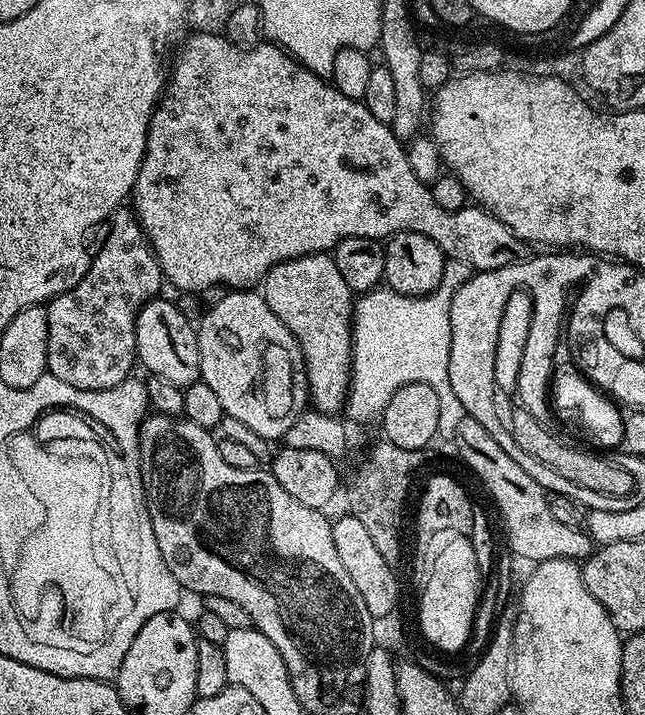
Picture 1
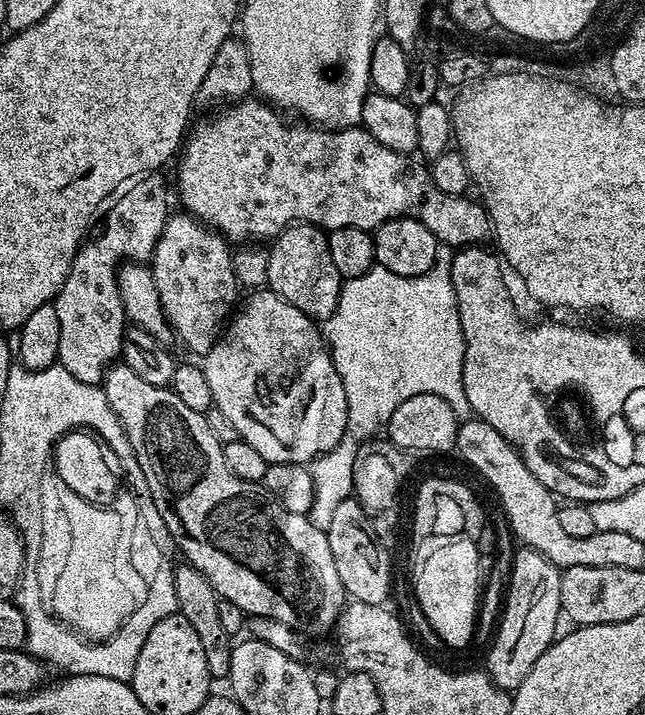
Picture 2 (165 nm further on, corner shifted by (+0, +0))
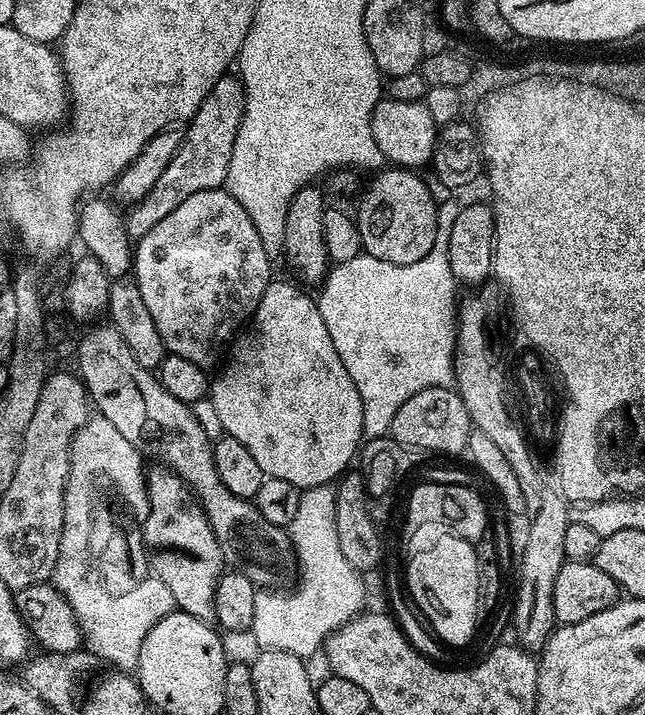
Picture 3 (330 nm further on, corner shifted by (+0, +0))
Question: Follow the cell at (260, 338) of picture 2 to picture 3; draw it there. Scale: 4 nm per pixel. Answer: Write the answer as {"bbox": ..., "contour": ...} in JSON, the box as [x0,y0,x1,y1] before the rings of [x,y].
{"bbox":[210,278,365,490],"contour":[[[276,278],[266,286],[266,294],[262,294],[262,302],[258,302],[256,313],[247,327],[237,335],[227,353],[228,365],[221,370],[217,380],[215,377],[211,381],[210,398],[214,402],[214,407],[218,409],[218,419],[222,422],[225,433],[238,438],[238,442],[242,442],[242,446],[246,446],[246,450],[250,450],[250,455],[256,459],[258,466],[262,466],[265,477],[282,478],[282,482],[290,482],[294,487],[305,490],[320,487],[323,484],[331,485],[333,481],[349,471],[351,464],[348,463],[352,459],[354,461],[357,459],[365,434],[363,432],[362,399],[359,398],[357,387],[354,386],[346,368],[342,366],[341,359],[338,358],[337,351],[334,350],[334,342],[330,342],[330,333],[326,330],[326,323],[323,322],[322,315],[319,314],[317,301],[312,296],[308,297],[304,293],[307,291],[299,283],[289,280]]]}

